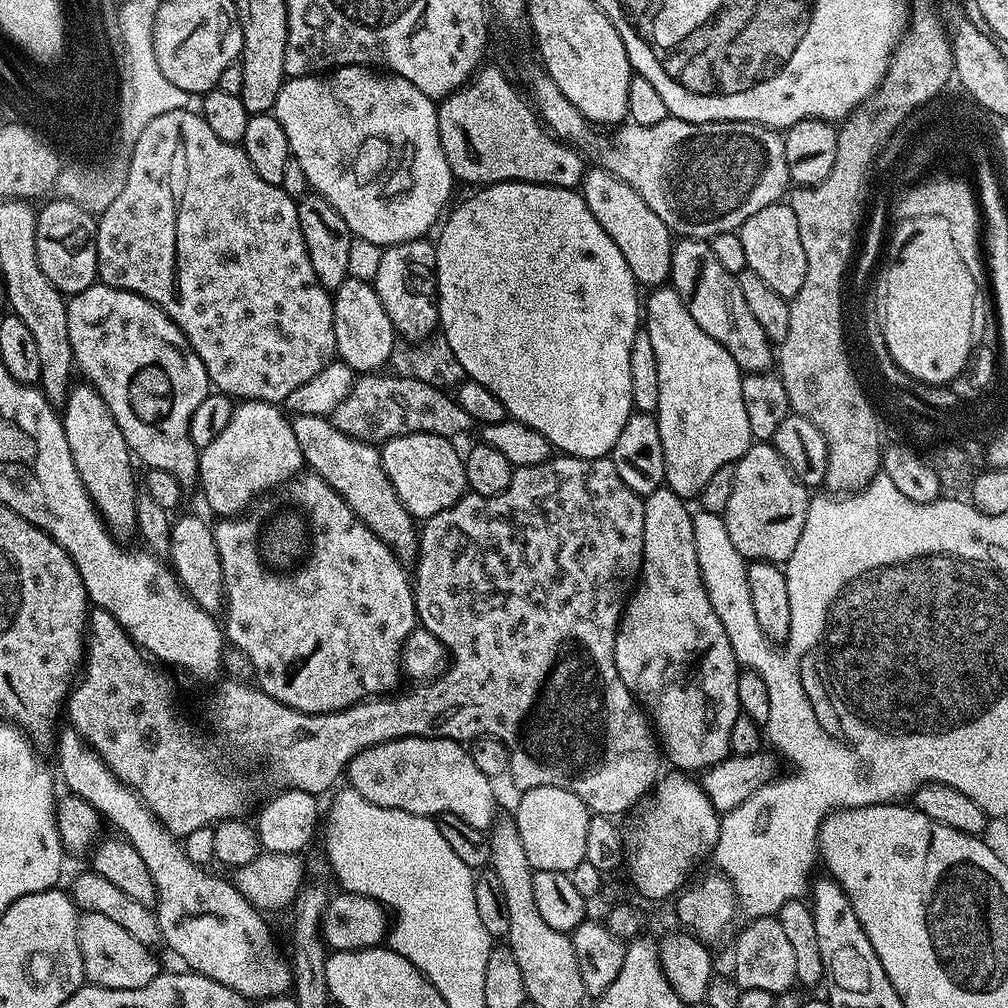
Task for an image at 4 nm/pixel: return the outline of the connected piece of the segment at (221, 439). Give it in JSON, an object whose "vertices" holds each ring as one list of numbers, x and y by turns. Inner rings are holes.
{"vertices":[[242,400,233,407,230,422,210,446,198,452,198,485,204,491,204,500,220,518,238,516,261,494,271,493,273,488,291,480,305,467,302,450,298,450,298,440,294,438,292,420,280,413,281,409,265,400]]}

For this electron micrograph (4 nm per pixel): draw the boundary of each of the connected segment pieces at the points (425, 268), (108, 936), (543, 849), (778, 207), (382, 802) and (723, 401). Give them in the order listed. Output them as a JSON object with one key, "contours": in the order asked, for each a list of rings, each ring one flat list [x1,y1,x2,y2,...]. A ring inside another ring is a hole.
{"contours":[[[431,239,387,245,378,265,374,287,378,298,382,298,382,306,386,306,386,314,390,314,397,337,404,339,405,336,408,342,419,342,437,331,440,314,435,301,436,246]],[[85,912,77,919,76,929,87,983,114,990,134,990,138,986,146,986,146,982,160,975,162,965,156,961,156,952,142,942,137,942,127,930,118,926,118,922,106,918,106,914]],[[538,786,520,792,520,801,516,804,514,823,518,830,518,838,522,838,522,846,526,849,526,858,530,858,530,866,537,872,554,870,569,874,578,866,586,854,586,829,590,826,593,813,570,790,562,790,558,786]],[[791,203,762,206,758,214,750,214,750,218,742,222,738,231,746,253,747,271,758,274,774,294,791,302,798,290,802,290,802,282,806,282,806,250,802,250,802,234,798,234,798,218]],[[411,736,370,746,349,762,346,784,362,794,366,802,374,802,374,806,433,818,443,812,458,814,458,818,470,822,470,826,485,830,491,829,498,820,493,781,474,766,474,758,470,758,467,747,458,740]],[[657,286,647,293,646,303,642,308,642,328,647,332,650,338,650,346,654,346,654,358,658,358,658,406,654,413,658,422,658,434,662,434,662,454,664,455,664,484,670,491,685,498,699,497,702,486,706,486,706,482,710,482,710,477,718,470,722,470,722,466,727,464,735,465,736,461,741,460,746,454,746,450,752,447,754,441,750,434,750,422,746,418,746,406,742,406,742,382,744,376,740,367,734,362,734,358,730,358,730,350,723,348,718,342,714,342,714,338,710,338,710,334,706,334,706,330,702,330,702,326,698,326,698,322,694,322,694,318,690,318,690,310,686,310,686,306,682,302,682,298,672,286]]]}

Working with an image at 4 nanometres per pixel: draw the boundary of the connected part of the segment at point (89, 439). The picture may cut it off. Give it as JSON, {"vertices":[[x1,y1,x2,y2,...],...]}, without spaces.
{"vertices":[[76,382,68,389,68,398,62,405,62,419,74,466,78,466,78,478,82,478,82,486,86,486,86,494,108,525,108,531,117,538,133,535,136,532,138,495,132,474,134,457,126,438,122,438,122,430,118,430,118,422,114,422,114,414,110,414,106,402,102,402,98,390,94,390,91,384]]}

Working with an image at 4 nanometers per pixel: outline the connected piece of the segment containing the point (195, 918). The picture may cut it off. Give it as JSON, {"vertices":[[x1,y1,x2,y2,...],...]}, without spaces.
{"vertices":[[64,726,64,729,59,729,58,735,54,740,54,749,56,748,56,768,55,771,58,773,58,780,61,785,65,784,67,791,71,793,71,795,77,796,78,798,82,798,88,803,95,812,99,812,101,817,105,821,108,820,113,824,114,827,117,828,119,835,123,837,123,839,127,840,128,843,134,846,134,850,138,850,138,855,142,857,142,862,146,862,146,870,150,872,150,878,154,880,154,890,156,891,156,903,154,905,154,913,157,918,157,924,160,927,160,938,161,941,166,945,168,943,168,948,173,952,174,955,177,956,180,960,185,960,187,967,191,969,193,972,197,972,198,974,202,974,203,976,209,976,211,980,214,982,222,982,222,986,226,986,230,990,234,990,238,995,244,997,245,1000,249,1002,259,1002,262,1000,269,1000,271,996,283,996,285,993,292,988,292,965,289,963,287,959,284,960,282,957,276,953,276,948,272,945,272,936,268,933,268,928,264,925,265,917,261,915,255,906,252,905,250,901,244,895,238,891,235,885,228,879,228,881,223,880,220,876,215,876,214,873,208,872,212,870,205,870,201,865,195,864,194,862,190,862,190,858,186,858,186,854,184,853,184,849,182,847,181,841,177,839,177,837,172,836,165,830,160,822,158,822,158,818,156,815,150,811,147,806,144,804,144,799,138,795,137,792,133,792,131,788,127,788,122,781,119,780,115,776,113,772,111,772,106,765,102,762,99,755,96,752,92,751,92,748,89,747,88,743,84,741,78,733,76,733,76,729,71,726]]}

